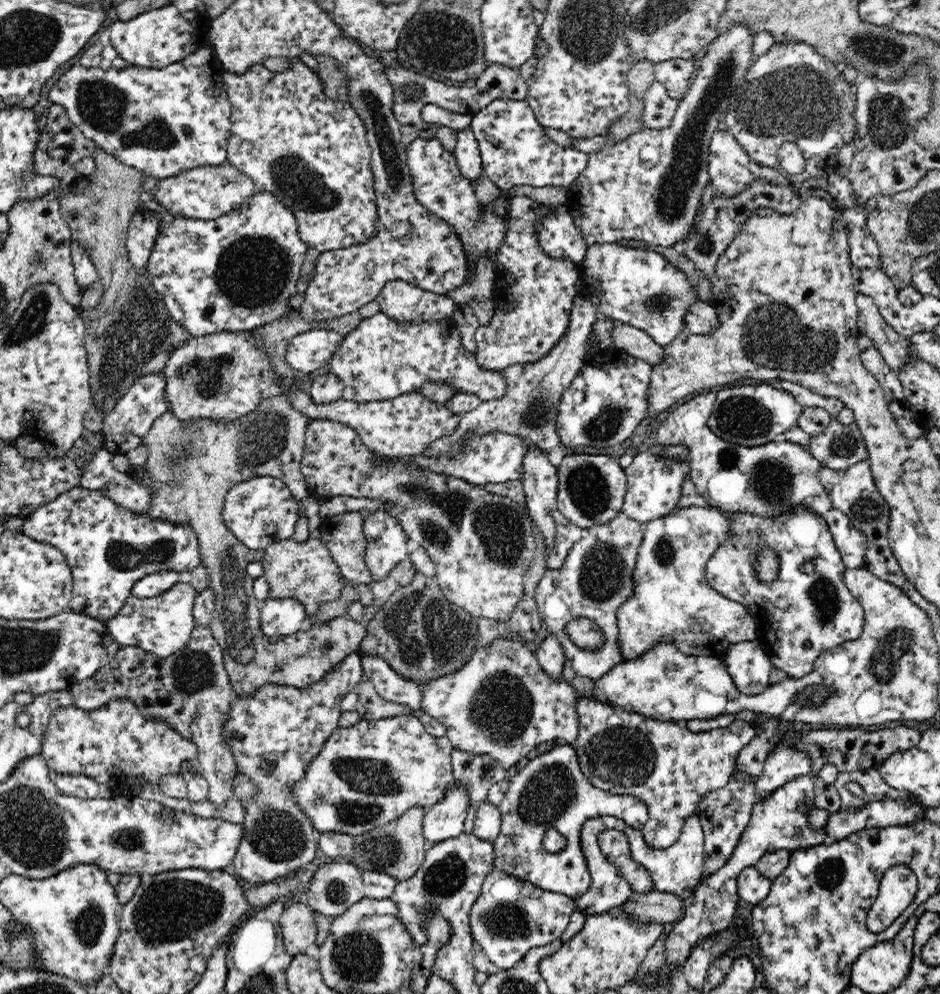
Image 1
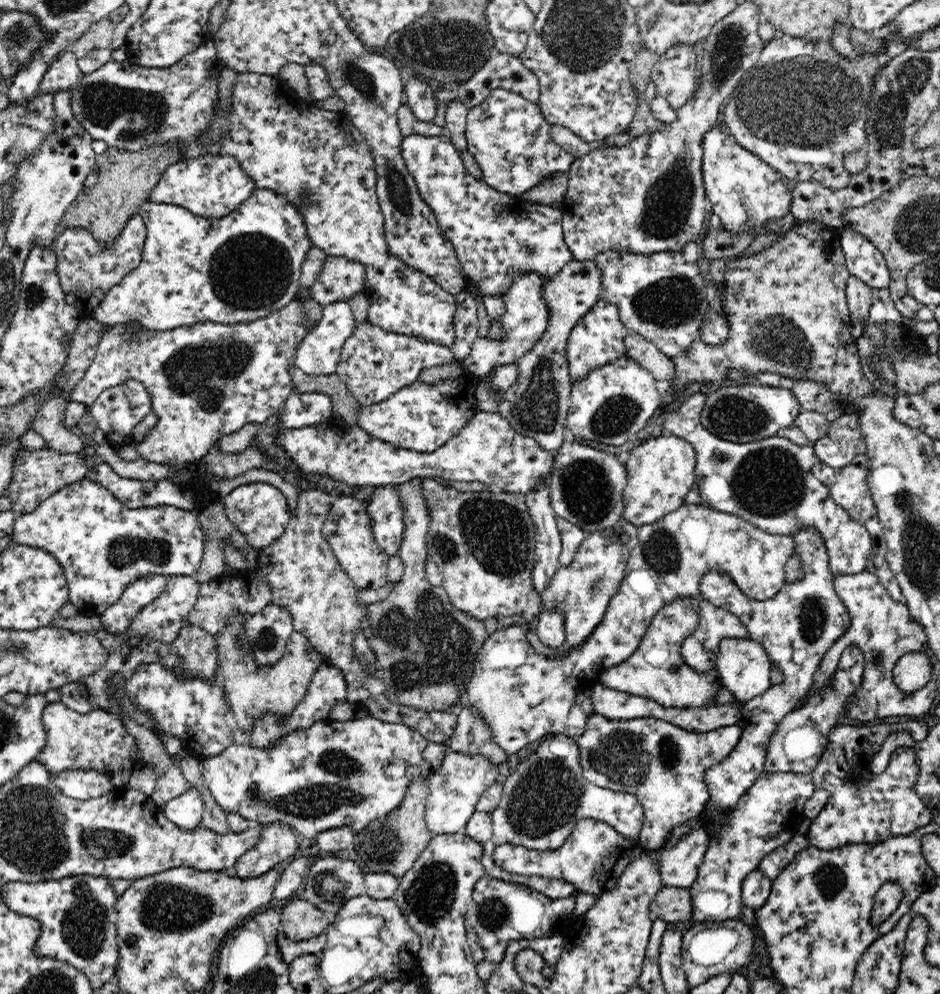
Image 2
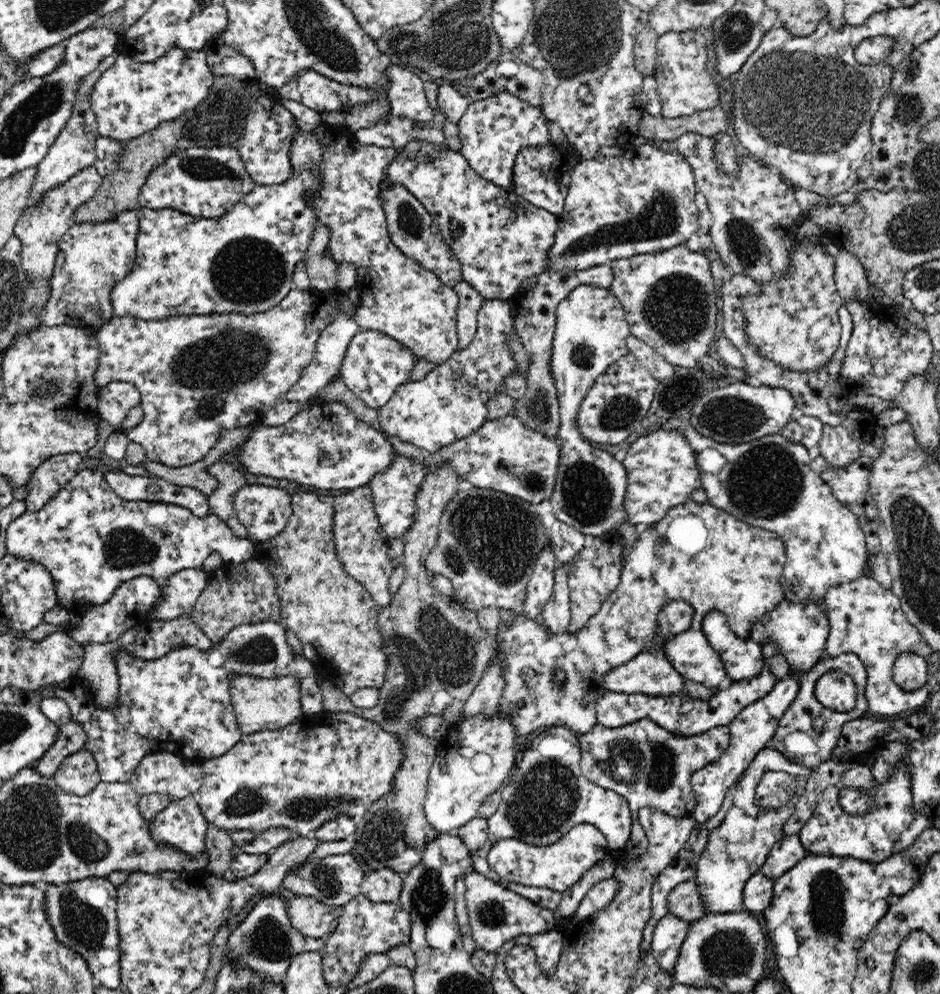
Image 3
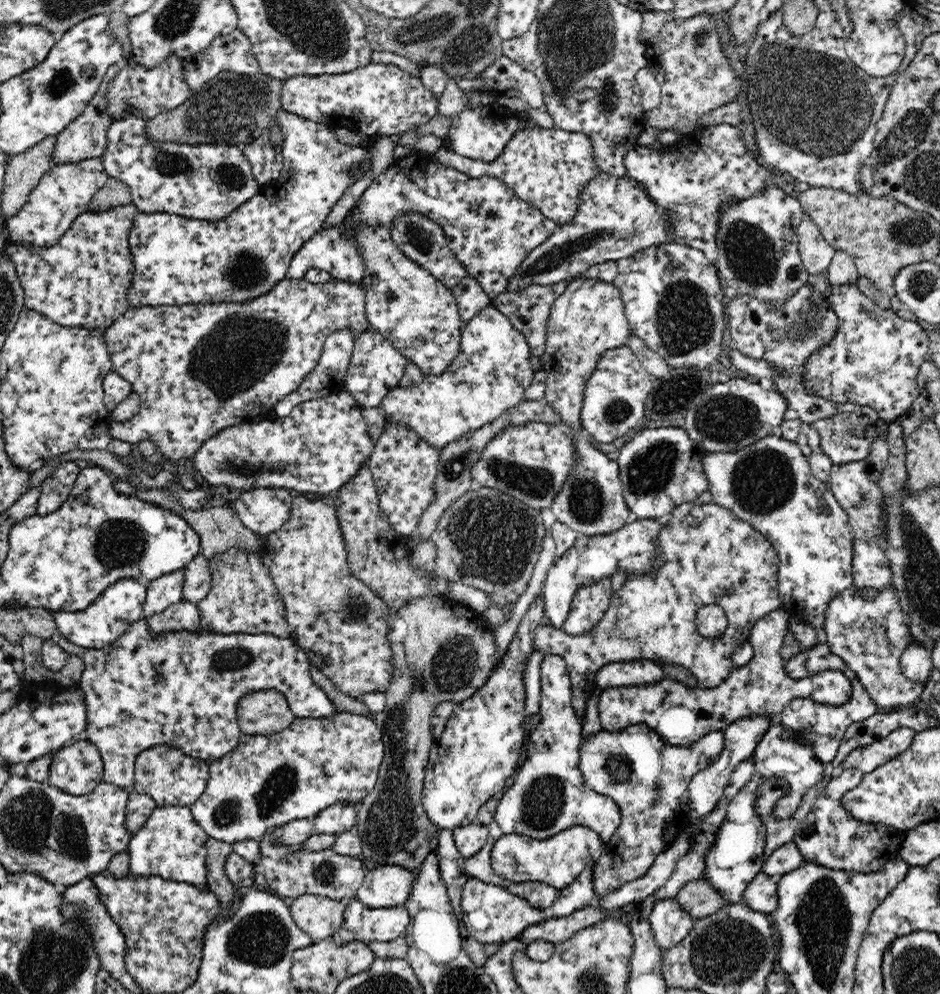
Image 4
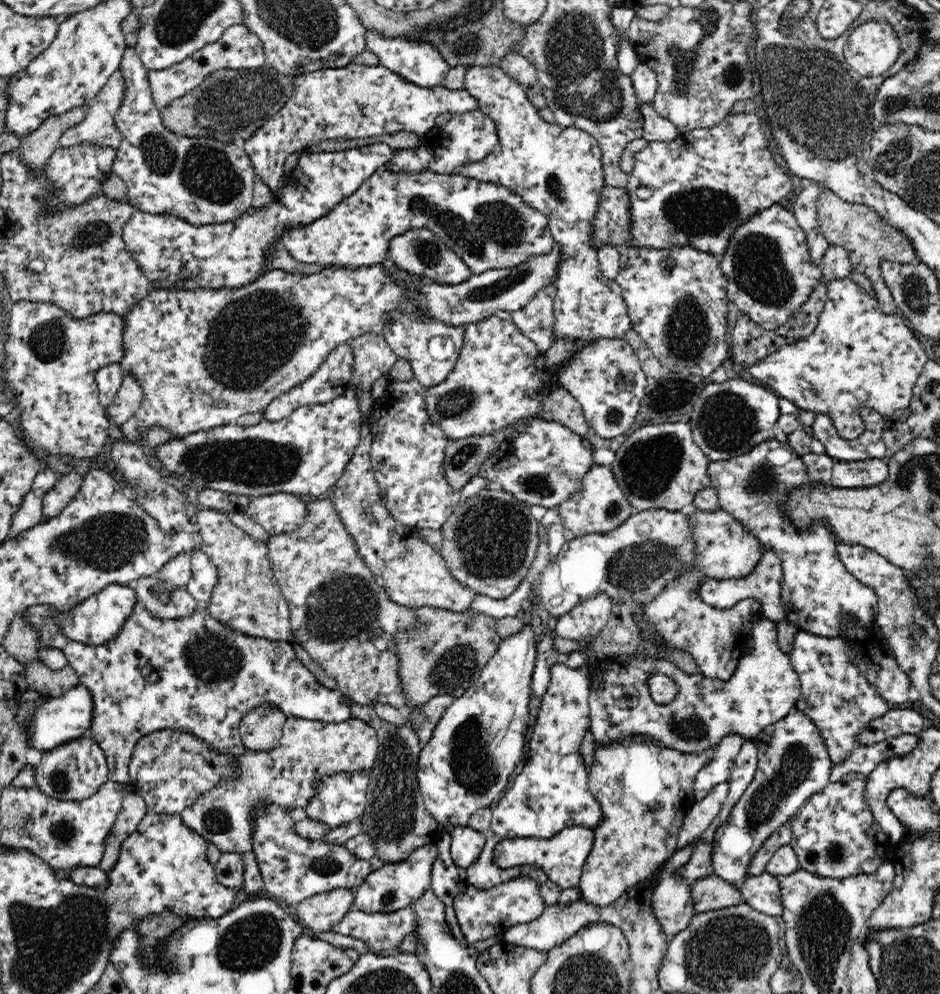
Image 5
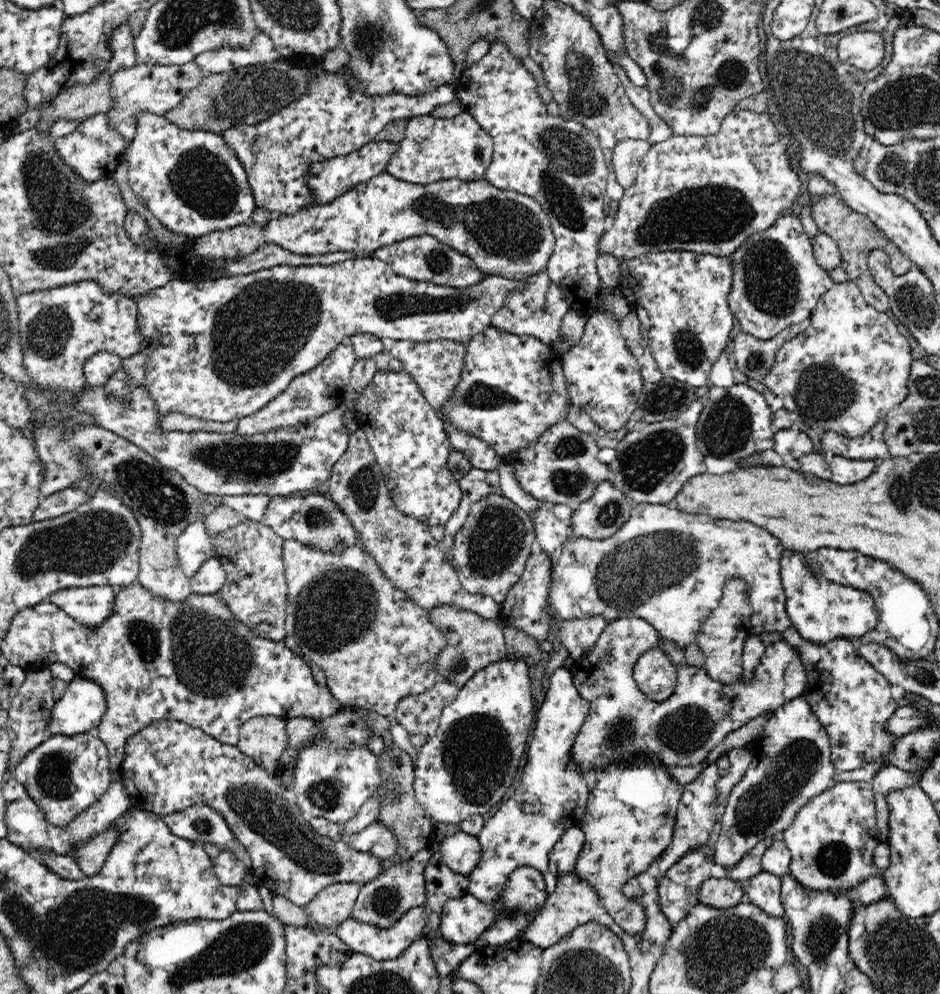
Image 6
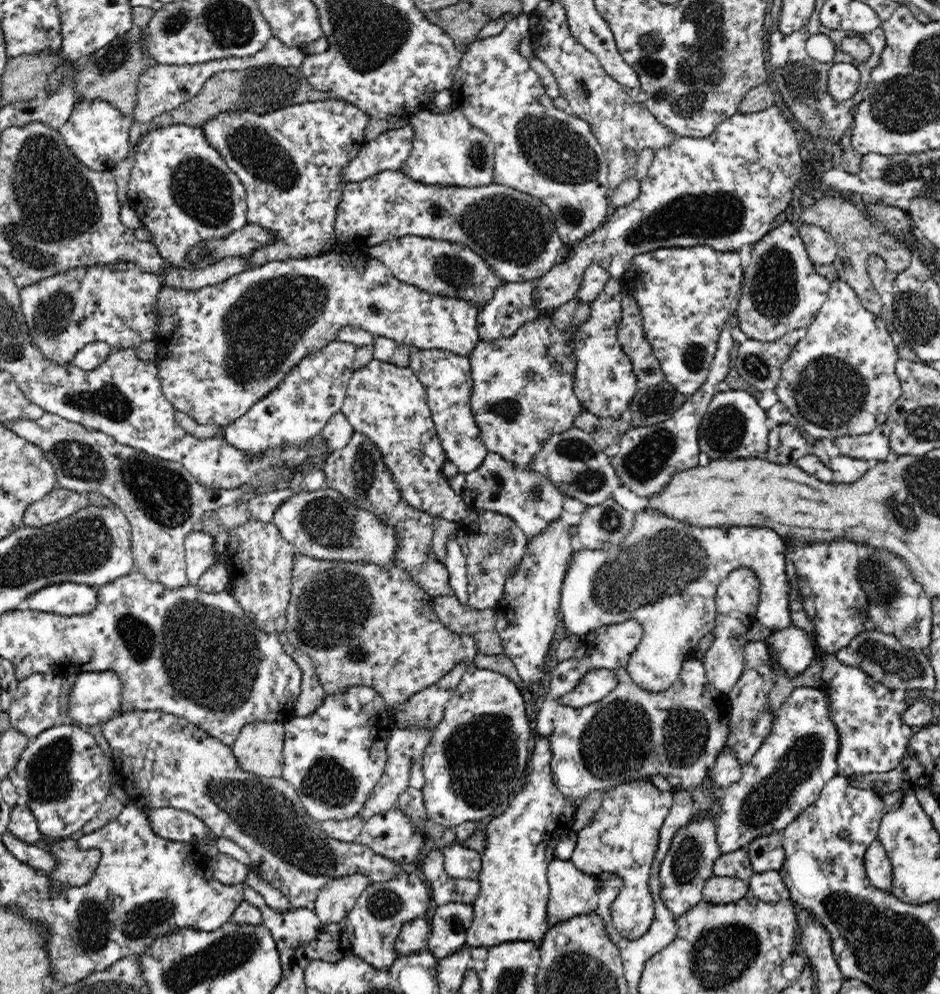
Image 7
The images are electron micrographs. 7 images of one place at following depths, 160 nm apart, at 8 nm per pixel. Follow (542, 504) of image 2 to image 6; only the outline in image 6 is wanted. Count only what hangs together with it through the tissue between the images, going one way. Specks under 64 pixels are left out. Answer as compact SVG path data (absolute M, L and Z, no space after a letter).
M506 658L478 670L464 682L456 698L443 708L436 736L418 749L413 789L424 812L434 821L458 825L474 814L486 814L494 808L512 786L514 774L524 762L532 722L532 689L528 665L522 659L514 661Z

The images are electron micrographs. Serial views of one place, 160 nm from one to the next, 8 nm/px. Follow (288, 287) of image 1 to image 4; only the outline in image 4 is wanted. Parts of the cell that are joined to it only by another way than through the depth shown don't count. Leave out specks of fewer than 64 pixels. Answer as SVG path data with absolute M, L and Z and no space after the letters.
M282 109L276 117L286 138L281 150L284 160L280 176L263 186L256 196L250 197L226 218L217 221L194 220L165 212L139 212L134 216L128 236L135 268L132 286L127 291L130 307L244 302L266 294L275 288L279 280L287 278L292 256L306 240L310 240L310 236L323 228L332 207L344 191L364 174L370 157L368 149L364 147L340 144L332 127L284 113Z

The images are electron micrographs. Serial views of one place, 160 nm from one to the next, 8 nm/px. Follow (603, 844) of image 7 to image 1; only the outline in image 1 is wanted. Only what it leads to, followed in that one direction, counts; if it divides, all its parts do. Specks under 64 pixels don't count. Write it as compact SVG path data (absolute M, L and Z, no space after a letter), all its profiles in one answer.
M588 697L579 698L576 712L579 716L579 733L572 745L577 752L582 773L596 788L634 796L646 804L649 819L641 832L646 844L652 848L665 849L678 840L686 819L695 814L697 804L704 795L730 782L738 752L754 736L753 723L749 720L736 719L726 728L695 733L681 722L656 720Z

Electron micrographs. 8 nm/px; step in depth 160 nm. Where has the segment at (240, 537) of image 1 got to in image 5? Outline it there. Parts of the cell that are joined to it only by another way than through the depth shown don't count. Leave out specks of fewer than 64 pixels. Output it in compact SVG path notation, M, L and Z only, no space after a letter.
M278 492L251 500L250 508L243 514L254 520L269 537L293 532L308 518L308 504L294 495Z

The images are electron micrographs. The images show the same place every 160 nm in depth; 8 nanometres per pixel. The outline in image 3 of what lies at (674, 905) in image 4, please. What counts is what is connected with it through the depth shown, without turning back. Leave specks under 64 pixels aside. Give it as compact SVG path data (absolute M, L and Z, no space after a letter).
M666 912L653 930L651 951L660 968L672 976L680 948L690 928L690 922Z

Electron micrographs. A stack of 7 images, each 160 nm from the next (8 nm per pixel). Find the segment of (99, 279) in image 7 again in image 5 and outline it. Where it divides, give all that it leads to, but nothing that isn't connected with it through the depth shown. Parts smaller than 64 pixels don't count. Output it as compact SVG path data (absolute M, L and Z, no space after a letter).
M51 302L9 304L2 380L16 402L14 423L20 437L26 436L25 444L40 461L50 454L68 454L84 462L103 456L111 426L100 404L94 374L100 366L123 358L124 327L124 314L105 310L76 319Z

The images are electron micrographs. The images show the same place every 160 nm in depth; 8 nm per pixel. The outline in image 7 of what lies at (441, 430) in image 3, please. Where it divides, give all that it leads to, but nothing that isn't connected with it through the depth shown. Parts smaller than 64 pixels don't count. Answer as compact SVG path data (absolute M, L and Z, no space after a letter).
M541 315L520 326L512 336L492 343L478 341L469 354L473 389L470 404L481 432L481 437L490 452L501 454L506 460L518 465L529 465L542 450L543 444L553 435L574 427L574 419L585 412L574 392L575 342L580 325L569 330L559 329L552 323L552 315Z

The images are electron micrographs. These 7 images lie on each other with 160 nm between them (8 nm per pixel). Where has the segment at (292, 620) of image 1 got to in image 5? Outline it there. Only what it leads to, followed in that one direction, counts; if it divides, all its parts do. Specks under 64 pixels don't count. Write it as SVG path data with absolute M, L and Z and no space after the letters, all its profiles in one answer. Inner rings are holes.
M136 598L136 604L134 604L134 608L132 608L132 614L128 616L125 624L122 626L121 632L118 632L118 635L114 636L112 640L108 640L108 642L104 642L104 644L98 644L98 646L95 644L76 642L75 640L68 638L69 634L64 634L61 626L55 622L57 620L56 617L60 613L62 614L62 612L59 612L59 608L56 608L51 604L36 604L24 608L20 615L22 615L23 620L25 620L25 624L27 624L29 628L33 628L33 630L35 630L35 632L38 634L36 649L42 650L52 648L62 651L66 657L67 664L76 671L79 683L87 686L88 690L90 690L94 701L91 737L98 741L98 744L102 747L102 750L106 755L109 767L109 780L112 782L124 782L128 784L128 770L136 742L138 742L142 736L150 734L150 732L154 732L156 730L164 730L164 728L179 728L179 730L191 732L194 736L199 736L200 738L203 738L203 740L207 740L209 745L213 746L215 750L225 752L226 754L233 754L234 756L239 757L241 754L244 754L247 751L244 743L242 743L241 734L239 731L242 717L246 716L247 712L250 712L252 709L255 709L260 705L269 704L269 706L278 707L287 717L321 720L326 721L327 723L339 723L352 718L349 702L346 700L346 698L344 698L344 695L342 695L338 688L328 689L324 687L324 685L322 685L318 679L314 677L314 674L305 665L302 665L300 659L298 659L294 653L294 648L292 647L293 641L273 641L262 639L233 630L231 627L228 627L228 625L222 623L222 620L216 620L215 618L212 618L210 613L207 611L206 604L199 605L196 610L190 614L190 616L180 616L181 618L164 620L152 616L148 612L148 609L144 606L144 603L141 600L137 600ZM147 670L156 672L158 679L154 682L146 681L145 672Z

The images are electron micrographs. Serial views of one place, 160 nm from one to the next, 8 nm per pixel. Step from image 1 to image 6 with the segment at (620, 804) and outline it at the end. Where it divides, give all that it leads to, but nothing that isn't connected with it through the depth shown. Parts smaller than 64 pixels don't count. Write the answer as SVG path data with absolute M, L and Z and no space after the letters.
M564 667L554 670L536 713L536 727L528 746L522 783L508 802L484 822L476 836L482 854L476 868L468 875L469 894L488 903L490 908L501 897L510 873L522 866L540 871L542 889L546 894L554 892L557 876L550 872L549 852L566 830L580 826L590 793L583 784L582 775L578 774L578 764L570 759L570 746L590 709L590 701L576 691L570 671Z

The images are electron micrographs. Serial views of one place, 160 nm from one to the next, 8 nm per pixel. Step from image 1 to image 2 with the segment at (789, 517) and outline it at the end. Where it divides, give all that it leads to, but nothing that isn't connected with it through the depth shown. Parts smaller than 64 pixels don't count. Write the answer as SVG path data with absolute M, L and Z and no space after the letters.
M808 528L798 532L793 539L805 573L801 579L783 584L782 590L768 600L750 599L726 573L714 571L701 578L699 587L703 597L714 606L734 613L747 629L748 638L765 648L771 662L780 666L785 678L784 682L772 685L766 694L759 694L742 704L741 714L736 722L741 732L738 744L724 760L704 773L704 783L708 787L708 802L703 811L706 815L731 810L742 798L746 788L754 784L756 776L762 774L765 770L768 743L778 724L811 690L814 673L825 653L830 650L834 640L844 635L850 627L851 618L846 605L838 599L832 586L835 578L830 573L828 554L822 537L813 528Z

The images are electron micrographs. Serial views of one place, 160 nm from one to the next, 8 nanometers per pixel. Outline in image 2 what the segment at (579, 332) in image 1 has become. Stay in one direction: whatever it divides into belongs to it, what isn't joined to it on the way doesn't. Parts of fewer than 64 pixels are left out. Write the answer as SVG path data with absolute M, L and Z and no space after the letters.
M591 260L566 262L560 272L546 277L542 299L548 307L548 326L526 355L516 360L518 381L504 392L499 413L516 432L529 436L544 450L557 450L564 442L564 428L571 407L570 371L566 361L566 340L576 320L580 320L601 298L602 271Z

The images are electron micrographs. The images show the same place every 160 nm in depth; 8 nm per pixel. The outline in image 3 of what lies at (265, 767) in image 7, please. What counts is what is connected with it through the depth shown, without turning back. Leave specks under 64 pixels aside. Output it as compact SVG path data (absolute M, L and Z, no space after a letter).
M236 675L229 680L233 709L243 734L280 730L303 714L300 708L300 683L296 677L298 676L286 675L260 679Z

